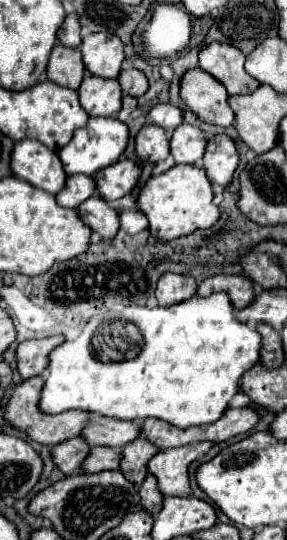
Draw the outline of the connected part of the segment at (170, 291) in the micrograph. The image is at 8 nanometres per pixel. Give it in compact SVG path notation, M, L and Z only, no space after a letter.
M168 272L158 280L158 288L156 288L158 306L180 304L192 298L196 294L196 288L198 288L198 282L190 274L170 274Z

